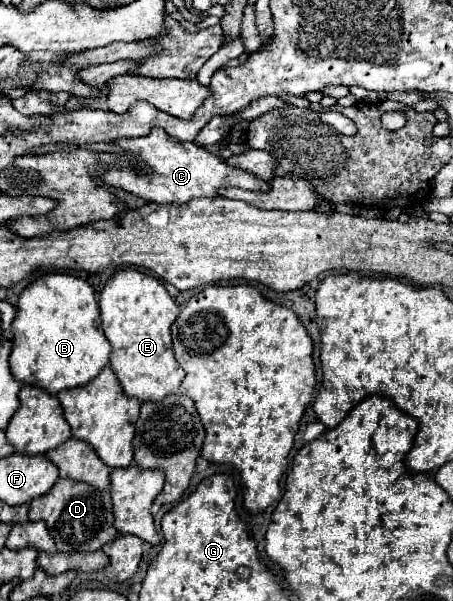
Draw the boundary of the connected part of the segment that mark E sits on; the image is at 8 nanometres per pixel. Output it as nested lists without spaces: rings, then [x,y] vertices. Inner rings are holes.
[[[122,269],[122,271],[116,271],[106,281],[100,293],[100,319],[102,319],[102,329],[112,345],[112,355],[110,355],[112,371],[116,373],[122,385],[122,391],[128,397],[136,397],[140,401],[158,401],[170,393],[180,391],[180,383],[186,373],[182,371],[182,367],[178,367],[174,359],[172,339],[170,339],[170,327],[178,317],[178,311],[180,309],[174,303],[174,299],[168,295],[166,287],[152,275],[140,273],[136,269]]]

